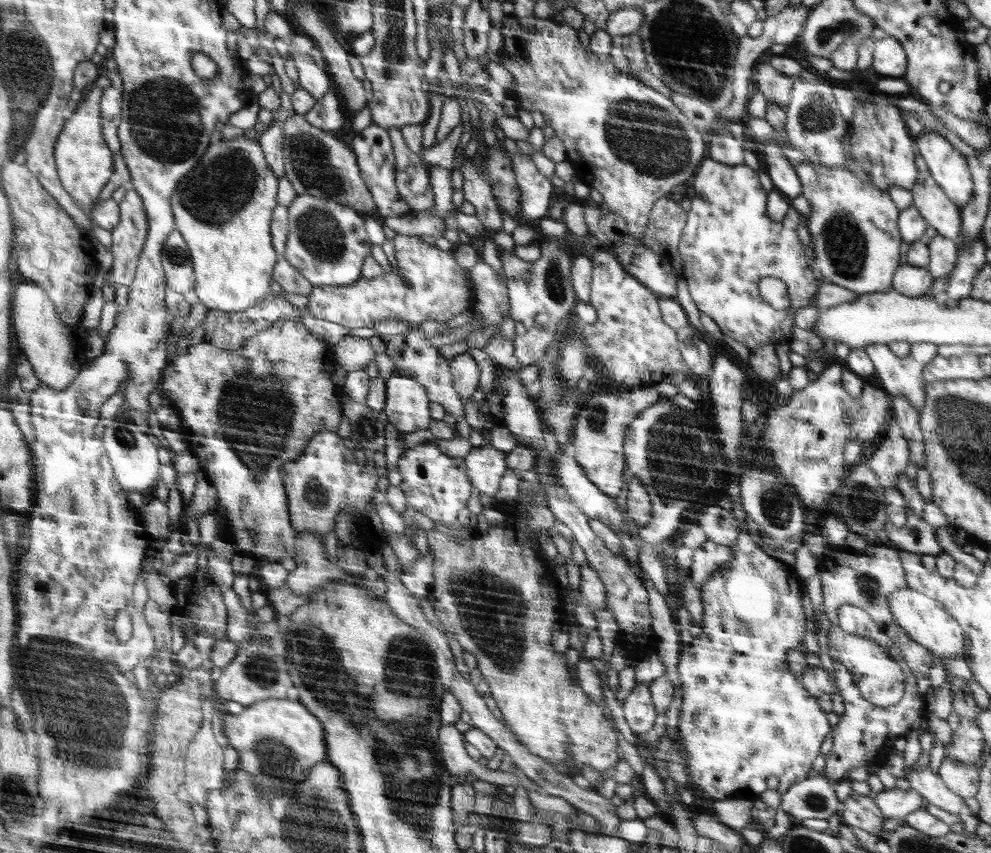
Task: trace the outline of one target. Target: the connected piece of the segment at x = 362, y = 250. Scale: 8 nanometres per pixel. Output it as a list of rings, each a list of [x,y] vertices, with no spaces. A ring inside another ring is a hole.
[[[297,194],[287,207],[289,231],[282,257],[288,264],[314,287],[352,285],[360,280],[364,259],[374,249],[363,214],[336,199],[326,202],[310,194]]]

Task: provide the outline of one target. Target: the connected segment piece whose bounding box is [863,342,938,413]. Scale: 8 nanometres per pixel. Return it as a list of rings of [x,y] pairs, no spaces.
[[[875,342],[874,344],[867,344],[863,348],[870,361],[875,366],[875,372],[878,373],[878,378],[884,389],[892,396],[903,396],[907,401],[920,413],[925,403],[925,380],[923,379],[923,369],[925,364],[932,361],[937,355],[938,344],[931,342],[918,342],[911,346],[911,351],[904,358],[895,356],[888,344]]]

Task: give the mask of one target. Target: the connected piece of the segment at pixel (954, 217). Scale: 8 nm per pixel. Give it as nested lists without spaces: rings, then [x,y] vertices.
[[[928,177],[920,179],[921,186],[913,191],[913,205],[926,223],[936,229],[937,234],[957,239],[962,230],[962,211],[947,194]]]

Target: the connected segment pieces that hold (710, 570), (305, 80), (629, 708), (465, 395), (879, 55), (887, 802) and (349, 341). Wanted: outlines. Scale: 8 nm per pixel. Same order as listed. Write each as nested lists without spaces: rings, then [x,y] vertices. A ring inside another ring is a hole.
[[[707,538],[702,546],[695,548],[693,564],[689,568],[694,586],[700,590],[700,585],[710,578],[710,575],[728,565],[730,561],[732,561],[730,547]]]
[[[296,51],[293,52],[290,58],[294,59],[295,66],[298,69],[298,76],[300,77],[297,81],[303,90],[306,90],[310,95],[316,98],[316,101],[320,101],[322,96],[326,95],[331,88],[331,78],[326,70],[322,70],[314,63],[312,57],[304,52]]]
[[[638,683],[622,703],[626,722],[635,734],[648,732],[657,716],[648,688]]]
[[[468,352],[458,354],[452,360],[452,374],[455,377],[455,389],[466,402],[479,389],[481,372],[478,363]]]
[[[891,36],[871,43],[873,68],[880,76],[902,77],[907,70],[907,56],[903,46]]]
[[[912,789],[883,790],[874,800],[885,818],[904,818],[926,805],[923,796]]]
[[[350,334],[334,345],[333,352],[333,360],[336,361],[337,366],[347,372],[364,370],[376,356],[368,339]]]

